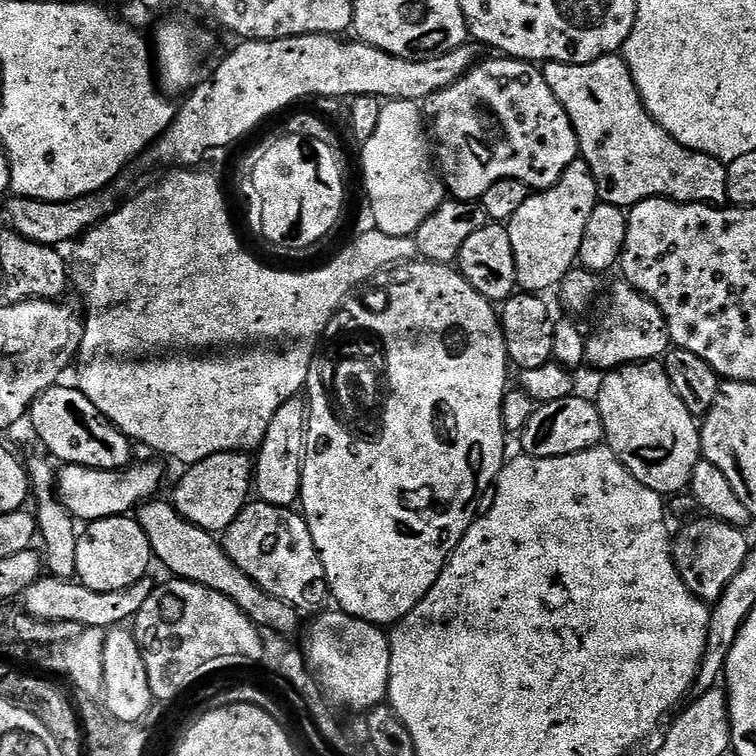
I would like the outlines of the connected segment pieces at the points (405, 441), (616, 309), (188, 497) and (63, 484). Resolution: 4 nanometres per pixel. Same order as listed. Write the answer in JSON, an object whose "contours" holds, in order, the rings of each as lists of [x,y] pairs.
{"contours":[[[[412,258],[387,269],[383,280],[388,320],[380,320],[378,334],[386,338],[383,363],[392,367],[388,432],[384,432],[384,440],[376,448],[348,440],[340,432],[340,424],[332,420],[328,404],[324,404],[322,378],[319,374],[309,376],[308,425],[298,504],[322,558],[335,607],[377,626],[394,626],[434,586],[445,562],[476,519],[480,499],[489,495],[506,463],[502,402],[510,388],[510,361],[493,301],[482,298],[453,265]]],[[[619,282],[612,288],[612,297],[608,300],[608,309],[604,312],[604,317],[600,320],[600,325],[596,328],[593,336],[587,337],[588,354],[587,363],[597,364],[603,370],[611,370],[620,368],[624,364],[643,364],[645,360],[659,361],[661,357],[669,351],[670,341],[668,338],[668,327],[662,318],[662,310],[658,310],[658,306],[654,306],[652,300],[640,293],[637,288],[632,287],[627,282]]],[[[243,451],[211,454],[210,457],[191,465],[185,472],[188,473],[177,482],[176,489],[173,490],[172,496],[170,495],[170,503],[178,510],[178,514],[182,514],[182,518],[186,518],[194,526],[213,534],[223,534],[250,503],[250,497],[254,492],[253,457]]],[[[133,462],[127,468],[94,470],[77,464],[63,465],[56,474],[56,495],[77,522],[108,520],[111,516],[124,518],[135,513],[141,504],[148,503],[164,484],[164,468],[160,464]]]]}

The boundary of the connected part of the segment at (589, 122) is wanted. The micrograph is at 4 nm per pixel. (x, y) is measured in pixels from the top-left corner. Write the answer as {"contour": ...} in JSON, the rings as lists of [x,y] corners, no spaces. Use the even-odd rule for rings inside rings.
{"contour":[[[619,55],[603,56],[585,64],[547,62],[542,71],[546,86],[550,86],[554,98],[562,102],[574,126],[580,143],[580,156],[594,174],[603,203],[617,204],[622,209],[653,198],[677,200],[679,204],[728,204],[727,167],[718,158],[710,158],[710,154],[702,154],[682,146],[670,134],[666,134],[666,130],[662,130],[658,122],[654,122],[638,94],[638,86],[634,86],[628,63]]]}

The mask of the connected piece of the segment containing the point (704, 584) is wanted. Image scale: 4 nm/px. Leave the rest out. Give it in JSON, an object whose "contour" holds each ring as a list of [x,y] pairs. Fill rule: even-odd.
{"contour":[[[703,519],[686,525],[677,536],[675,533],[670,547],[672,560],[690,594],[705,602],[715,602],[730,584],[730,578],[734,578],[734,574],[738,574],[742,568],[742,562],[748,557],[750,541],[744,537],[745,533],[741,529],[721,520]]]}

